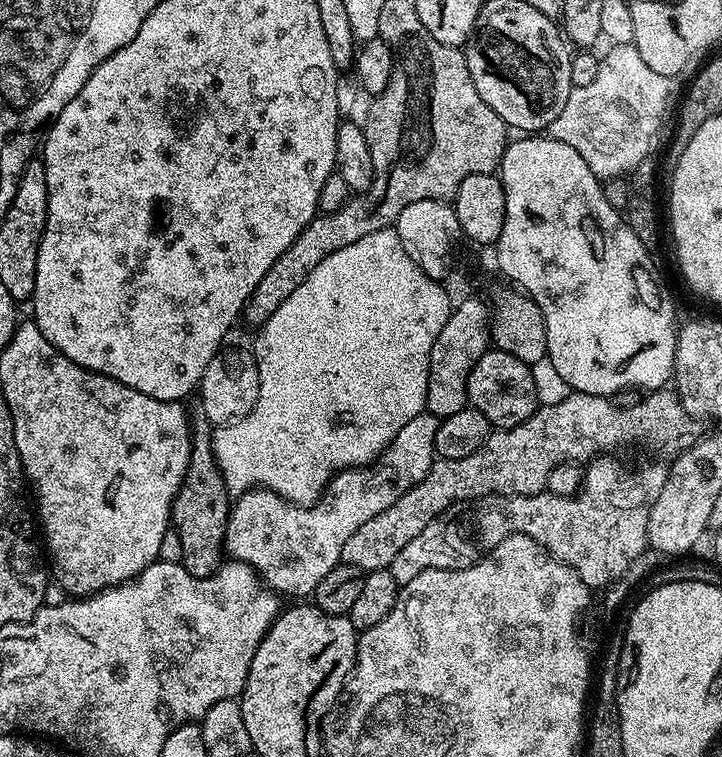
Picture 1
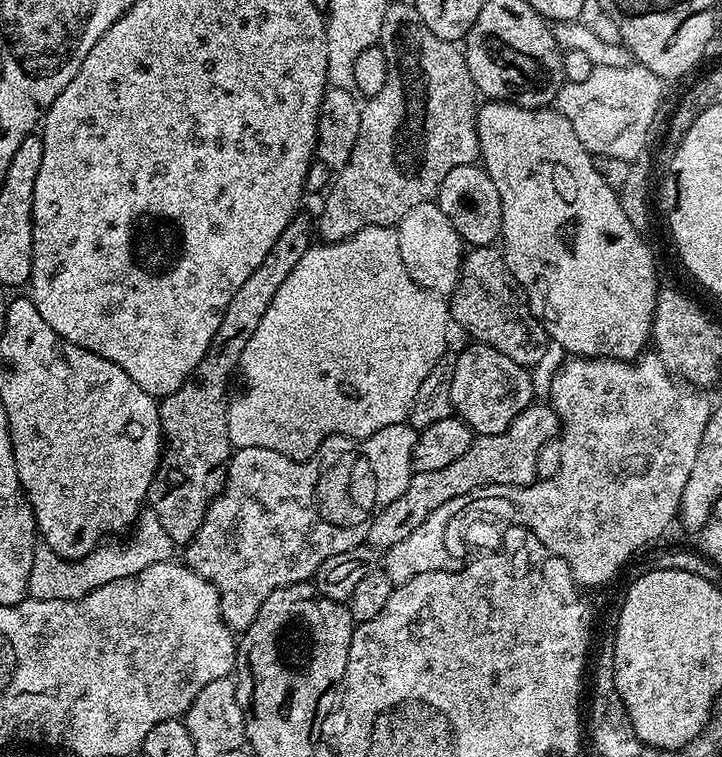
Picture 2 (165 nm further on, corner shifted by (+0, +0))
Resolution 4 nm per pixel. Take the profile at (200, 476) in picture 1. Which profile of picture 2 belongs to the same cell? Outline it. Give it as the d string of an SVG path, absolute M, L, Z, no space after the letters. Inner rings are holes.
M304 214L296 215L286 230L278 234L278 242L270 246L270 254L262 258L262 266L258 266L258 270L238 286L238 294L230 298L230 306L226 306L222 322L218 322L218 330L214 330L206 354L202 354L202 362L194 366L186 382L182 382L174 394L159 401L162 455L150 482L146 504L154 518L162 522L166 534L170 534L173 545L186 546L192 541L206 518L206 510L224 489L228 462L234 451L228 429L228 379L239 369L242 350L246 350L246 342L250 342L254 330L258 330L262 314L266 314L270 302L274 302L278 286L286 282L290 270L298 266L302 254L313 244L313 217L311 220Z

